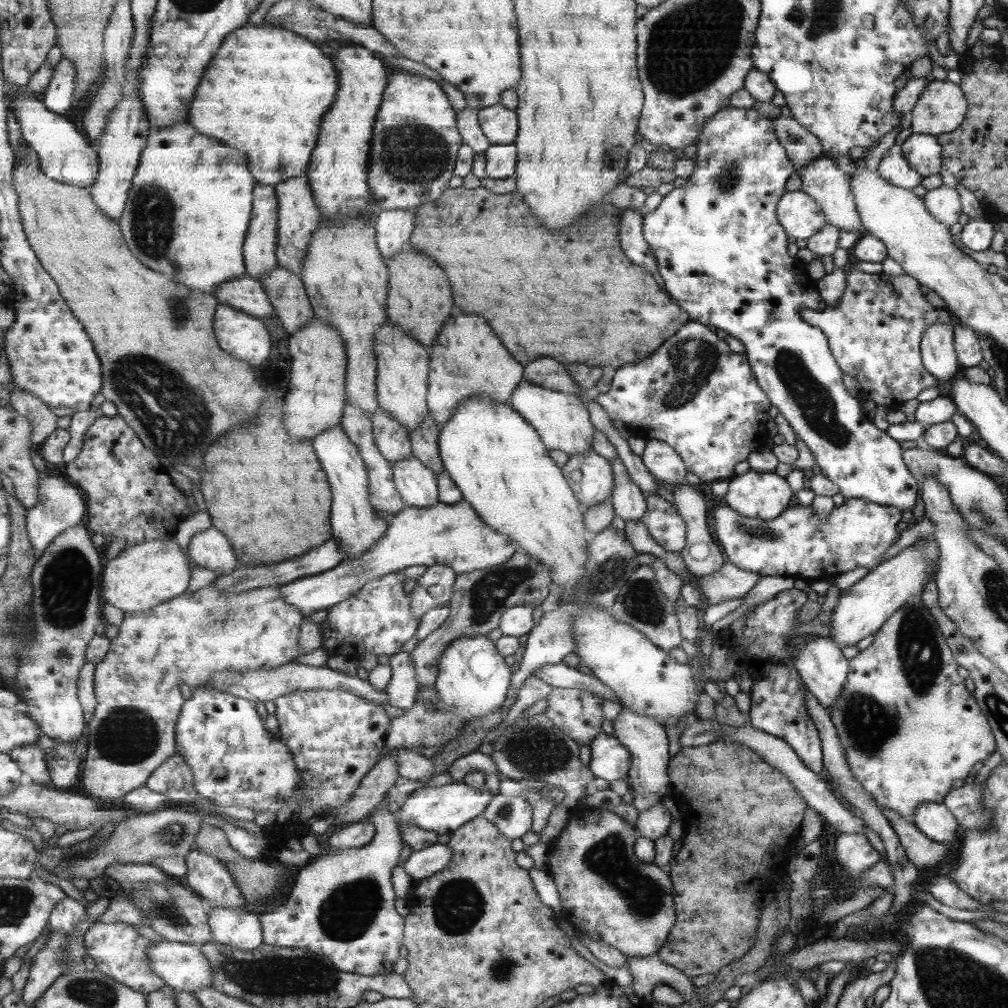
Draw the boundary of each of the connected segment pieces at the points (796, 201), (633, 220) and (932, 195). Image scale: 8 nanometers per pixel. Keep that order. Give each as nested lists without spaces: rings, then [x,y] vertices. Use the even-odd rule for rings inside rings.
[[[801,190],[785,192],[776,205],[776,214],[785,234],[795,240],[807,240],[828,224],[818,202]]]
[[[620,209],[617,238],[619,238],[621,252],[629,258],[629,262],[653,274],[657,272],[657,260],[653,259],[653,252],[643,238],[641,219],[639,212],[633,212],[632,209]]]
[[[942,184],[937,188],[928,190],[922,198],[928,213],[937,222],[944,223],[947,226],[957,222],[957,218],[961,214],[961,207],[959,195],[953,187],[946,187]]]

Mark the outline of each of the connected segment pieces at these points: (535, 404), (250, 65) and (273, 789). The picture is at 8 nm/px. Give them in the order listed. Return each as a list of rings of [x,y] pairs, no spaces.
[[[521,380],[507,403],[536,430],[548,451],[560,450],[569,457],[592,449],[595,427],[587,407],[575,394],[547,390]]]
[[[244,26],[225,40],[205,84],[192,104],[190,123],[201,134],[243,150],[257,183],[275,186],[308,173],[323,116],[341,85],[334,60],[317,43],[283,27]]]
[[[194,688],[181,708],[176,747],[195,773],[195,790],[212,804],[277,812],[281,798],[291,796],[301,779],[289,747],[265,730],[254,703],[214,688]]]

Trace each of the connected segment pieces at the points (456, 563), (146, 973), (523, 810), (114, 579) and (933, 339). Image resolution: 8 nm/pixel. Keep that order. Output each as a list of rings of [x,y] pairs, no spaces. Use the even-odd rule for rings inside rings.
[[[464,498],[457,504],[443,502],[427,508],[405,507],[388,525],[386,535],[359,558],[341,562],[324,573],[309,575],[280,588],[280,597],[300,610],[303,616],[328,610],[360,591],[371,579],[401,571],[411,566],[450,566],[456,573],[469,574],[490,566],[504,564],[515,553],[516,546],[477,515],[477,510]]]
[[[99,921],[91,925],[91,928],[84,934],[84,943],[87,954],[95,960],[95,968],[111,978],[135,990],[143,991],[147,996],[167,985],[165,979],[153,970],[148,955],[148,950],[154,942],[139,934],[139,930],[134,925],[126,922],[102,923]]]
[[[495,795],[484,815],[505,838],[521,838],[531,828],[531,805],[525,796]]]
[[[174,537],[151,540],[135,546],[126,546],[114,559],[107,562],[102,578],[103,603],[133,613],[155,608],[180,597],[191,582],[191,566]]]
[[[929,324],[920,338],[920,357],[924,370],[936,380],[948,384],[961,373],[952,345],[950,324]]]

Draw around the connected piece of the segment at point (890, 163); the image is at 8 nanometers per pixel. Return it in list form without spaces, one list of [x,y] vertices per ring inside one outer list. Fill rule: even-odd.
[[[895,144],[885,152],[875,171],[893,186],[899,186],[909,191],[922,180],[921,175],[908,165],[900,146]]]

